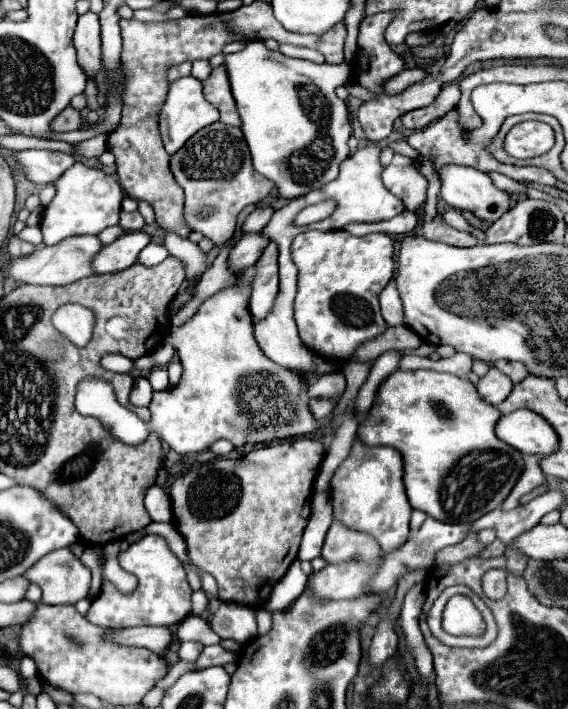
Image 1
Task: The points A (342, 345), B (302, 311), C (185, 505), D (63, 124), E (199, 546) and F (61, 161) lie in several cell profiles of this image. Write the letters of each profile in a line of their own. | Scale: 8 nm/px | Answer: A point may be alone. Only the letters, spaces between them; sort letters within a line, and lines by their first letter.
A B
C E
D
F

